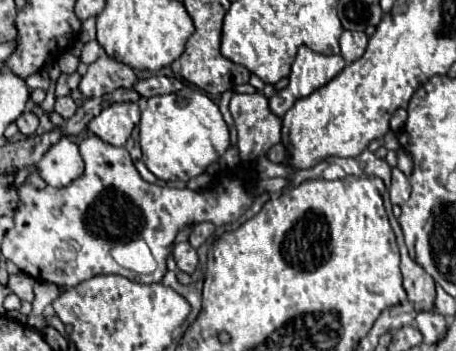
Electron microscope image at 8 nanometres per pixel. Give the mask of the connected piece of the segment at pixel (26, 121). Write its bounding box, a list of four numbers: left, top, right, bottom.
[16,111,38,135]

